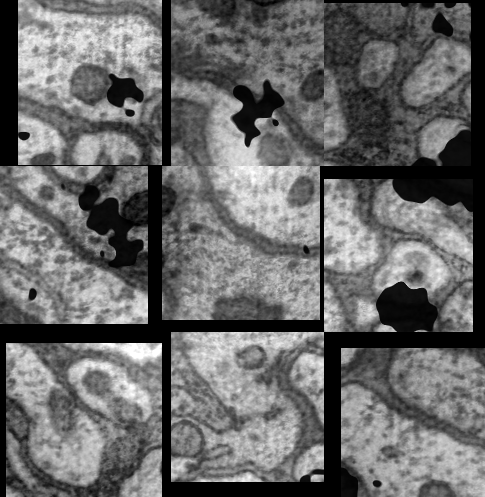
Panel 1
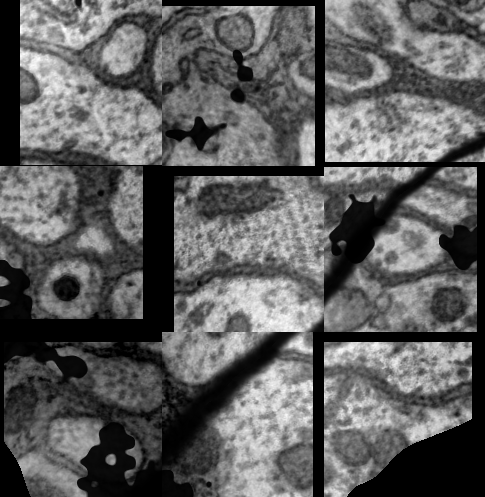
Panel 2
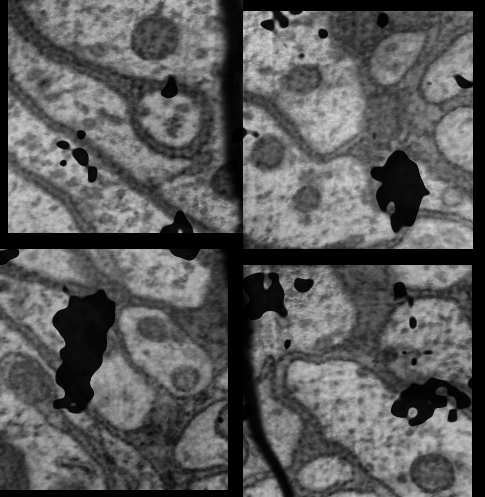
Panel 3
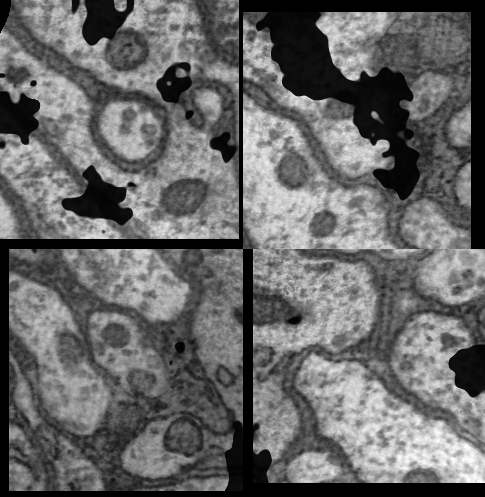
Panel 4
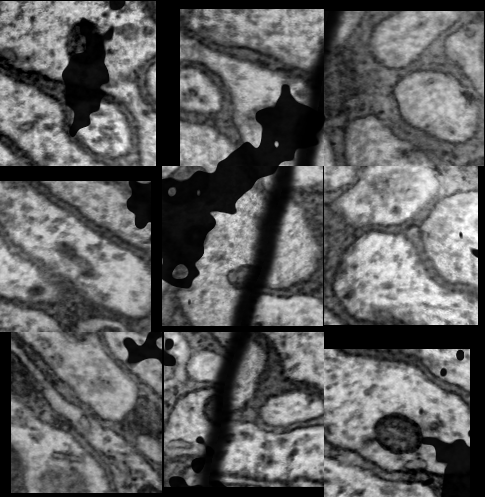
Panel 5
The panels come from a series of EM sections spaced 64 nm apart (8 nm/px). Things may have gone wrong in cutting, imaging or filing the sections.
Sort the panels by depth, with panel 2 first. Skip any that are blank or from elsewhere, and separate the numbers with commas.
2, 1, 4, 3, 5

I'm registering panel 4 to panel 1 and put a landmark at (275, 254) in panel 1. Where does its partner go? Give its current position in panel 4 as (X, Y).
(314, 255)

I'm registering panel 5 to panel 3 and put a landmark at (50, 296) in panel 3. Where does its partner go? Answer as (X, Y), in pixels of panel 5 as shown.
(0, 305)

